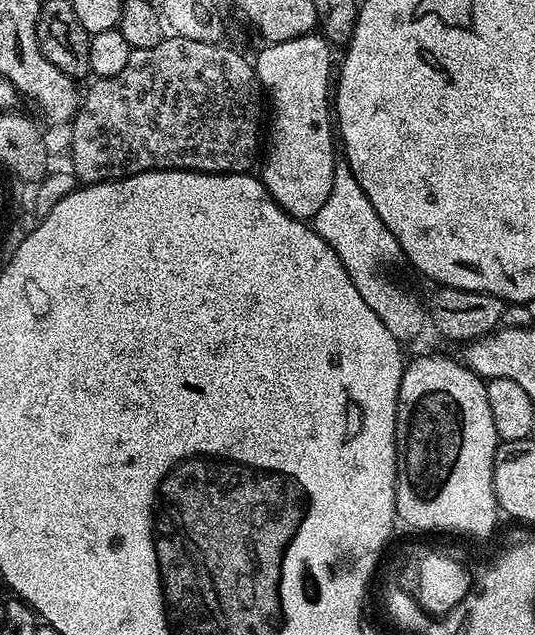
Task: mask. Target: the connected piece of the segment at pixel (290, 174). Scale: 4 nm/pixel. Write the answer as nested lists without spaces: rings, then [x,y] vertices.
[[[312,33],[310,35],[302,35],[301,37],[293,37],[289,41],[281,41],[280,43],[267,43],[259,51],[259,56],[254,56],[253,66],[255,68],[255,75],[259,79],[260,88],[271,98],[271,128],[266,128],[265,131],[265,150],[261,155],[261,167],[263,163],[263,172],[261,178],[265,189],[273,197],[273,201],[277,201],[277,205],[281,205],[281,209],[285,209],[285,213],[292,215],[294,219],[302,219],[304,221],[314,220],[317,209],[321,209],[321,205],[325,205],[325,201],[329,197],[329,193],[335,184],[335,168],[337,160],[335,160],[335,151],[337,155],[337,139],[333,134],[333,63],[331,67],[331,51],[333,51],[332,44],[328,43],[323,38],[322,34]]]

